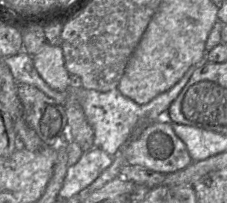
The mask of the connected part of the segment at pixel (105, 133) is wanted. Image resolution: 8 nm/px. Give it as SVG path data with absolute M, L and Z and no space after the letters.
M204 58L201 62L193 65L170 90L158 95L145 105L138 105L132 100L124 97L119 92L118 88L109 92L87 90L83 87L75 89L74 92L77 94L77 98L83 108L86 120L94 130L94 147L99 148L111 157L114 157L126 144L134 127L140 119L146 118L151 122L155 122L161 118L165 118L165 114L167 113L170 105L183 90L192 76L192 73L199 66L204 65L205 63L207 63L207 61Z

